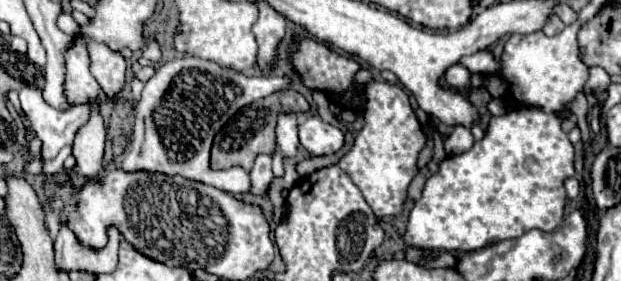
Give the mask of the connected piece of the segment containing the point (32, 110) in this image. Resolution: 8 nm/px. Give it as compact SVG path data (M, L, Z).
M34 87L20 89L20 105L42 141L44 159L54 159L64 145L72 143L76 131L88 123L92 111L92 103L74 105L64 111L54 109L44 101L42 89Z

